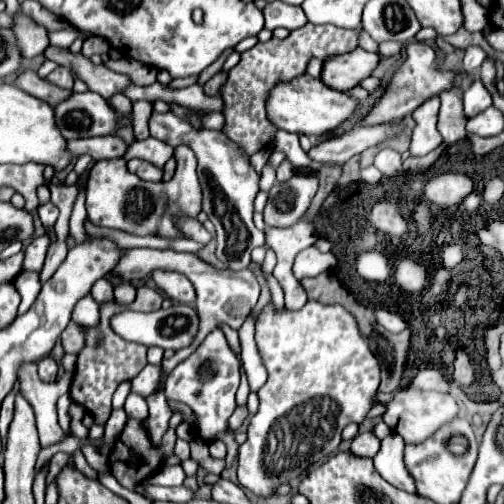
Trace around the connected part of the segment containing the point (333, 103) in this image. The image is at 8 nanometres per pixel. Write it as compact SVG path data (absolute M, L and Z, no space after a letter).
M307 72L297 76L295 80L277 82L269 90L269 96L265 100L267 118L273 126L287 132L295 132L295 134L307 134L307 136L325 134L327 130L337 128L339 124L343 124L343 120L347 120L355 112L355 106L357 102L351 96L347 96L345 92L327 88L321 80L309 76Z

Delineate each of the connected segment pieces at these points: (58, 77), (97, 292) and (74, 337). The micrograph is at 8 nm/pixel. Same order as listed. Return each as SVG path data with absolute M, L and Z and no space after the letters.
M63 66L55 68L55 70L53 70L53 72L47 76L47 80L49 80L51 84L59 86L59 88L73 90L73 76L71 76L71 72L69 72L67 68L63 68Z
M99 278L93 288L91 288L91 294L93 296L103 296L103 302L107 300L113 300L113 284L109 278Z
M70 321L61 334L61 344L66 353L78 355L85 345L85 332L82 326Z

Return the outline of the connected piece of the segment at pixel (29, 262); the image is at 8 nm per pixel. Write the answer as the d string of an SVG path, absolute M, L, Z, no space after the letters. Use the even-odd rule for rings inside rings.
M45 234L43 238L37 238L29 244L29 248L25 250L25 262L23 262L23 270L35 270L39 272L43 268L45 262L45 254L49 248L49 234Z

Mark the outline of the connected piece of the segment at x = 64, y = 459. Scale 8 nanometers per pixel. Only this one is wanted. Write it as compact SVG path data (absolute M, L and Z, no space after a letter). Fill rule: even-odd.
M58 452L50 459L49 473L46 477L46 486L48 486L59 474L63 466L69 463L71 458L72 454Z

